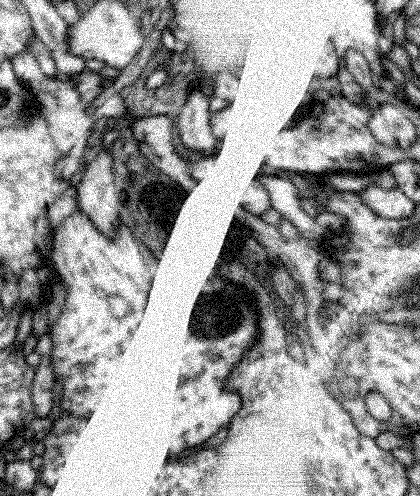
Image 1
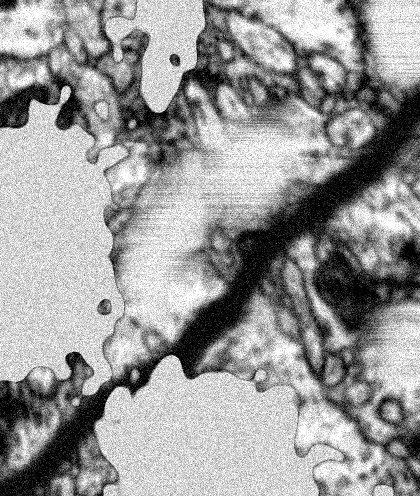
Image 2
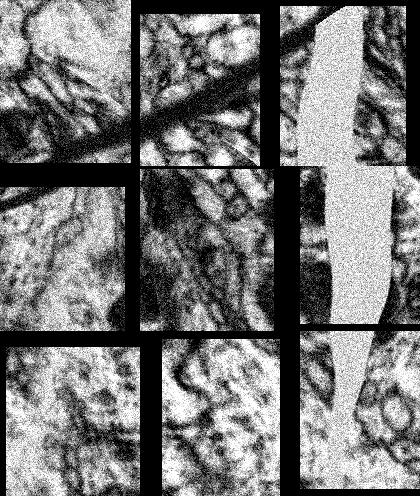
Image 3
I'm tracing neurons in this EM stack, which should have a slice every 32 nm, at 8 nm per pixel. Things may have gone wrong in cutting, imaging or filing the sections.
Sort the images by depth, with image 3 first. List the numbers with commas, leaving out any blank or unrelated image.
3, 1, 2

